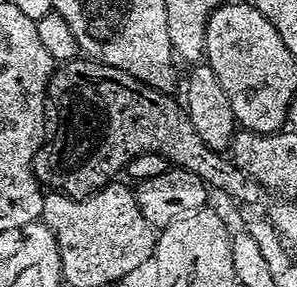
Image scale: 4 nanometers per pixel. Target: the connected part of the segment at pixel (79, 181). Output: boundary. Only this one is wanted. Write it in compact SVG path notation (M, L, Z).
M74 60L60 63L49 80L48 97L51 106L57 109L57 135L35 156L33 174L42 187L53 192L68 194L71 198L85 198L102 190L118 177L117 174L128 167L132 158L144 154L158 154L168 160L174 167L195 172L205 185L214 191L222 190L229 198L234 198L241 206L256 206L267 194L264 186L260 186L243 168L239 168L228 157L212 150L199 138L184 105L178 104L164 90L152 90L135 76L123 72L119 68L104 66L92 60Z

